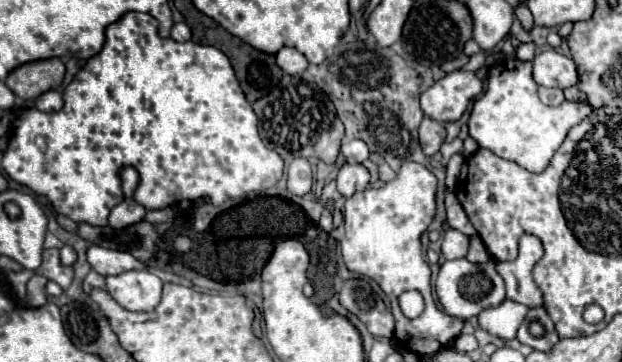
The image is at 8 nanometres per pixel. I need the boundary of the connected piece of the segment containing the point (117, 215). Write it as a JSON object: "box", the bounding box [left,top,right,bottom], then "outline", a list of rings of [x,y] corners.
{"box":[108,199,146,229],"outline":[[[126,199],[124,203],[120,203],[120,205],[116,205],[116,207],[112,209],[112,213],[110,213],[110,223],[108,223],[108,225],[110,225],[112,229],[124,229],[124,227],[130,227],[130,225],[142,221],[144,215],[146,215],[146,211],[144,211],[142,205],[134,203],[132,199]]]}

